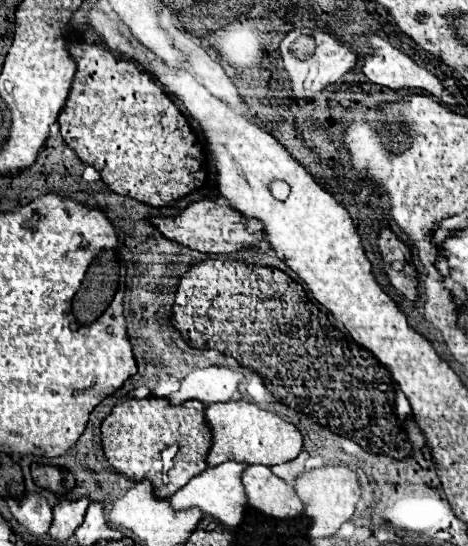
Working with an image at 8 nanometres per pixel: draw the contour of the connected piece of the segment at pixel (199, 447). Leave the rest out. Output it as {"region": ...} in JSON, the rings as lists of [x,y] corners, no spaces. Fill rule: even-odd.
{"region":[[[157,396],[119,402],[111,410],[111,414],[101,422],[103,454],[113,470],[135,482],[149,480],[157,498],[169,498],[177,492],[177,488],[181,488],[193,476],[207,468],[205,456],[211,446],[211,432],[205,424],[203,410],[205,406],[197,400],[187,400],[179,406],[171,406],[165,398]],[[173,444],[179,446],[179,452],[173,458],[173,468],[167,474],[169,484],[165,484],[161,472],[161,452],[163,448]]]}

